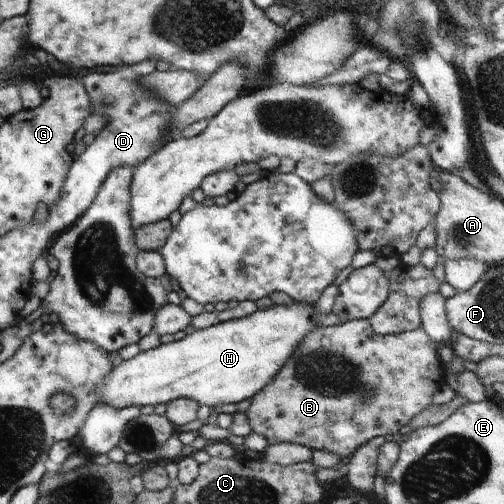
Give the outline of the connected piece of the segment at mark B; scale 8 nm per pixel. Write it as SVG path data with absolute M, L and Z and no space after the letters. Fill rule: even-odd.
M354 319L347 322L337 324L336 326L327 326L326 328L316 328L312 332L308 332L308 336L304 338L300 348L289 359L289 362L281 369L281 372L272 380L271 384L263 389L252 400L243 406L246 412L246 417L250 421L252 431L259 436L262 436L270 445L279 443L293 443L304 446L310 451L322 450L333 452L340 456L344 461L349 460L360 447L363 447L371 439L376 437L398 438L398 431L407 426L410 420L422 410L428 408L432 404L432 396L438 392L438 388L442 388L444 384L444 368L440 366L436 352L434 352L434 344L430 342L427 333L421 327L412 331L405 331L398 335L378 335L372 331L368 319ZM367 387L373 392L373 398L370 401L362 401L359 398L359 391Z

